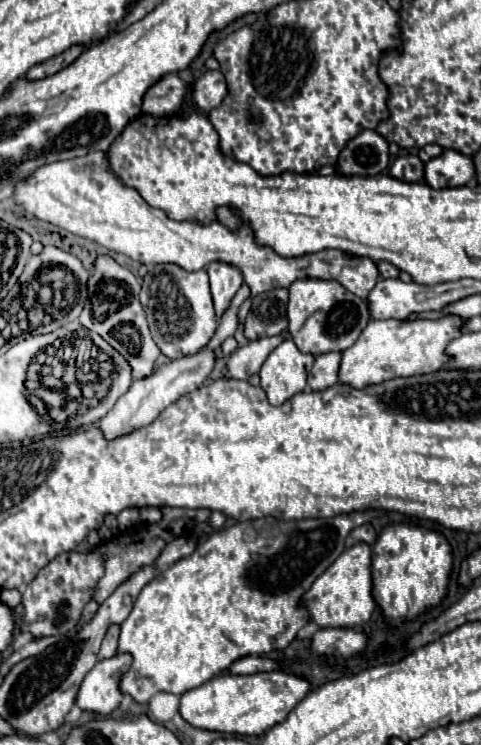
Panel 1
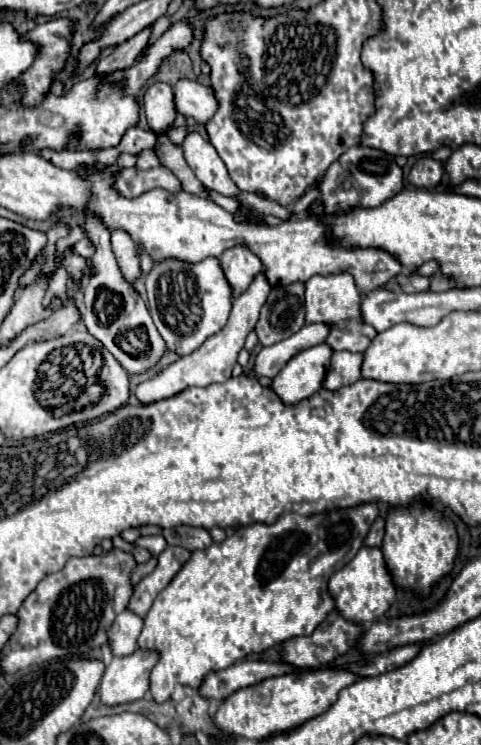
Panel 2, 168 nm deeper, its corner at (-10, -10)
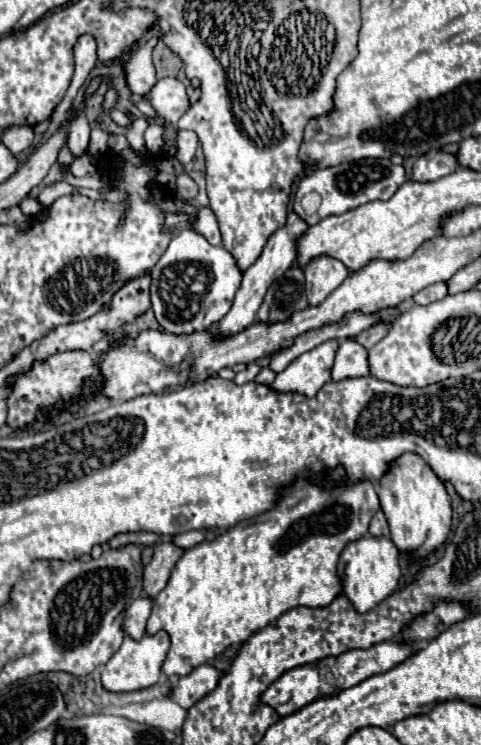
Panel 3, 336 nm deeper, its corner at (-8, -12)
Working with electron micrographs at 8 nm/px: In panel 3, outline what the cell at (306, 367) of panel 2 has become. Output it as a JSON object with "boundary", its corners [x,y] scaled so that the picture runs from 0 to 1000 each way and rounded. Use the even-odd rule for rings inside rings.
{"boundary":[[[682,456],[644,472],[620,478],[603,491],[574,502],[565,521],[574,526],[620,526],[649,534],[682,510],[703,456]]]}

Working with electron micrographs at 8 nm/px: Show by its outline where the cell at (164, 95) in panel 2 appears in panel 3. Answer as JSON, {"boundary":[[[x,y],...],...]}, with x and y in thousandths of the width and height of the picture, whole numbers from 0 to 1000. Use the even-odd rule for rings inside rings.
{"boundary":[[[304,48],[299,59],[274,70],[274,78],[258,86],[262,91],[262,110],[274,121],[274,126],[295,129],[308,134],[312,118],[324,113],[324,97],[316,89],[316,64],[328,56],[328,48]]]}

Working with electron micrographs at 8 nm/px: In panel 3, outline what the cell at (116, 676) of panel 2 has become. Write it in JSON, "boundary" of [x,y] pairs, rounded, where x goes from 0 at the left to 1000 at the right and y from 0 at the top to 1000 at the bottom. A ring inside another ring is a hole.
{"boundary":[[[328,848],[320,854],[299,854],[295,859],[274,859],[258,856],[249,872],[220,889],[212,899],[212,921],[225,929],[283,929],[320,921],[333,913],[333,894],[349,878],[353,870],[353,856],[345,848]]]}

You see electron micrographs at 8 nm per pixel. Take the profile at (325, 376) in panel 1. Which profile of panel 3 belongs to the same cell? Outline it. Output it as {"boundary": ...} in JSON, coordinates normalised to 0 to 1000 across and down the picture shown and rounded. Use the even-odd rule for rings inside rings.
{"boundary":[[[719,454],[707,456],[707,467],[699,472],[699,483],[690,491],[690,510],[719,510],[740,505],[765,505],[765,472],[740,456]]]}

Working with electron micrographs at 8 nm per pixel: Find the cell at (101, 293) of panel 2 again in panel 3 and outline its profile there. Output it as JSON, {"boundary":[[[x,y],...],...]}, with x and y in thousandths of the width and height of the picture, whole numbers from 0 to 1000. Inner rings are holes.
{"boundary":[[[166,150],[162,158],[150,161],[146,166],[146,185],[141,185],[141,199],[150,204],[154,212],[166,212],[179,207],[183,191],[187,191],[187,164],[175,156],[175,150]]]}

